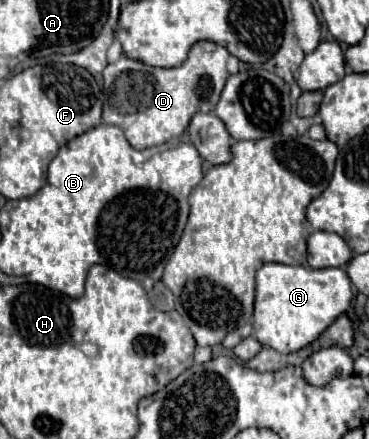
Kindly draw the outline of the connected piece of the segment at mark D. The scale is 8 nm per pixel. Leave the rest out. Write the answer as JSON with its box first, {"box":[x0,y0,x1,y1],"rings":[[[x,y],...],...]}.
{"box":[103,40,229,150],"rings":[[[207,40],[193,44],[187,60],[177,68],[153,68],[123,56],[103,70],[105,122],[119,126],[127,142],[137,150],[159,146],[181,136],[195,112],[211,112],[219,102],[221,90],[229,78],[227,58],[227,48]]]}

